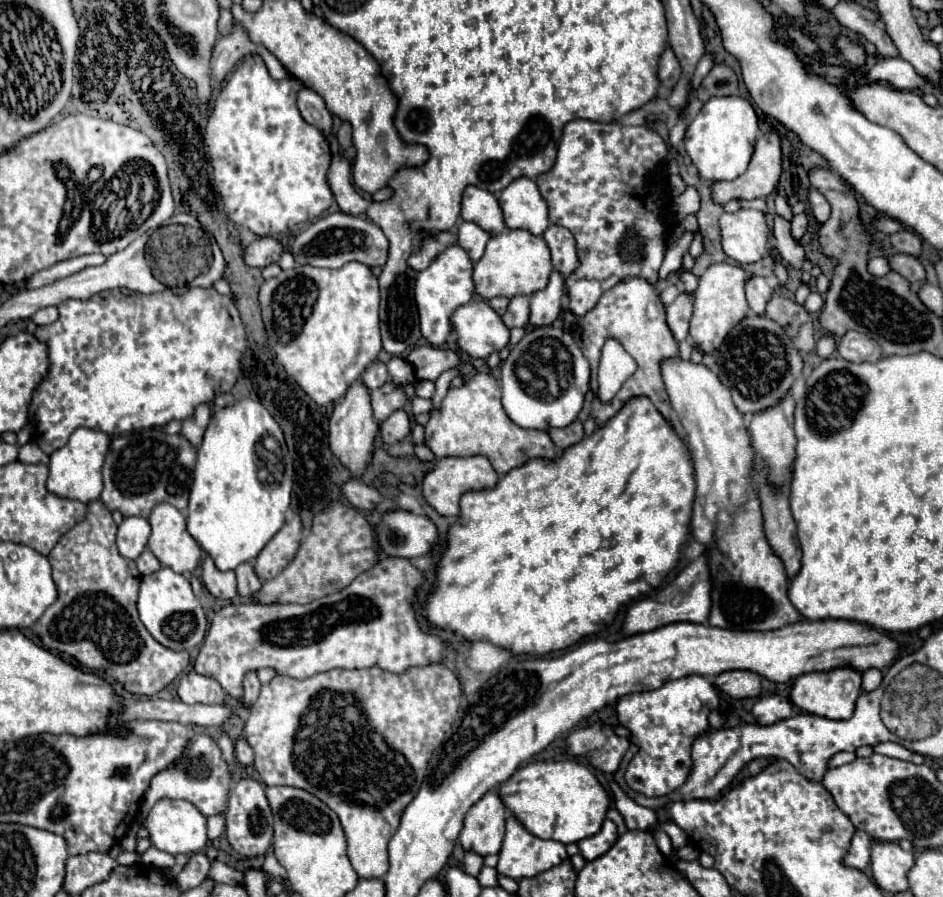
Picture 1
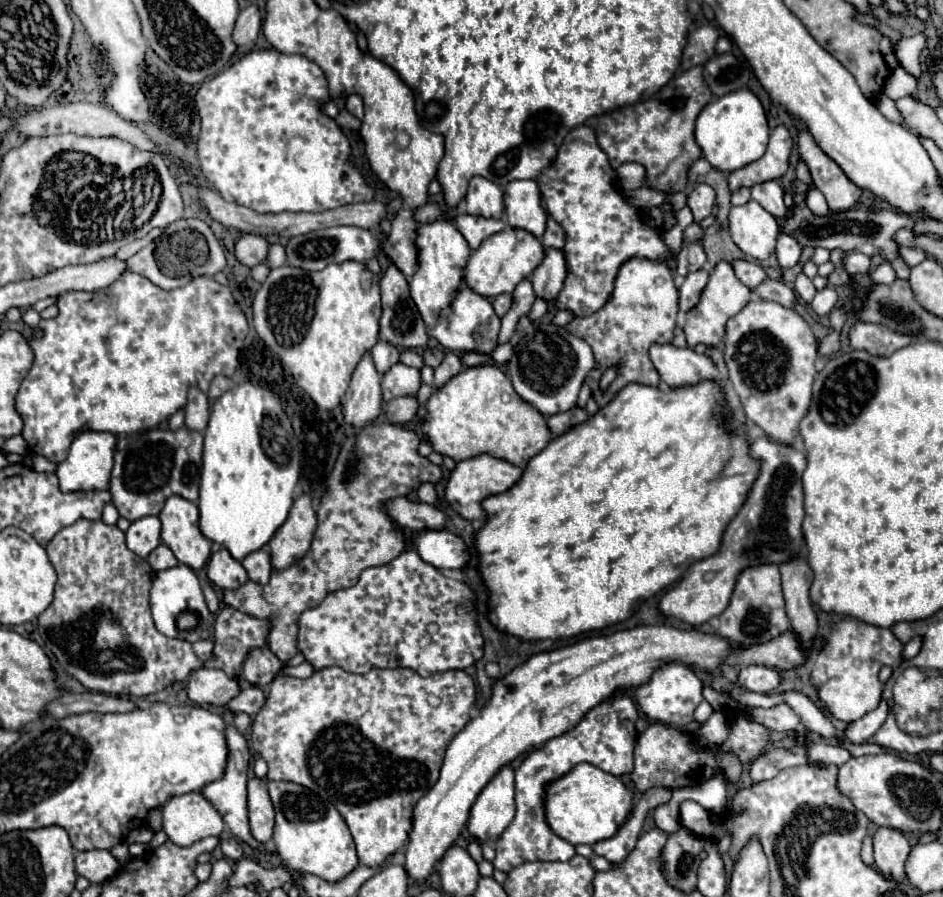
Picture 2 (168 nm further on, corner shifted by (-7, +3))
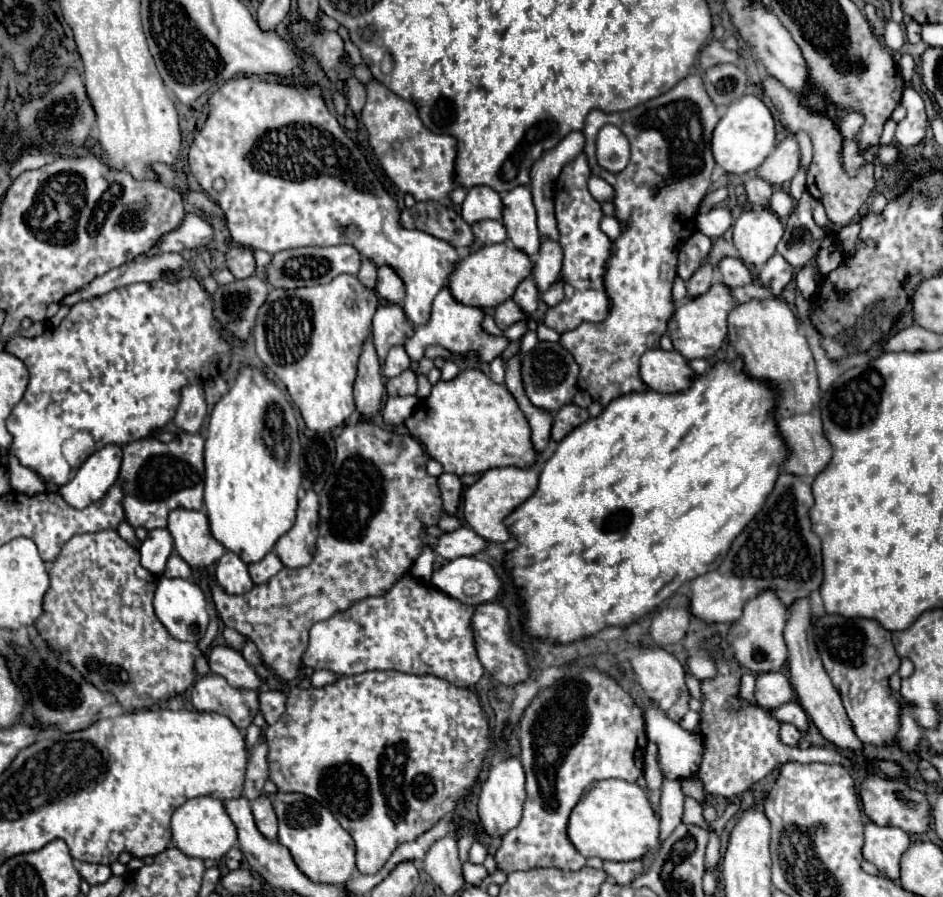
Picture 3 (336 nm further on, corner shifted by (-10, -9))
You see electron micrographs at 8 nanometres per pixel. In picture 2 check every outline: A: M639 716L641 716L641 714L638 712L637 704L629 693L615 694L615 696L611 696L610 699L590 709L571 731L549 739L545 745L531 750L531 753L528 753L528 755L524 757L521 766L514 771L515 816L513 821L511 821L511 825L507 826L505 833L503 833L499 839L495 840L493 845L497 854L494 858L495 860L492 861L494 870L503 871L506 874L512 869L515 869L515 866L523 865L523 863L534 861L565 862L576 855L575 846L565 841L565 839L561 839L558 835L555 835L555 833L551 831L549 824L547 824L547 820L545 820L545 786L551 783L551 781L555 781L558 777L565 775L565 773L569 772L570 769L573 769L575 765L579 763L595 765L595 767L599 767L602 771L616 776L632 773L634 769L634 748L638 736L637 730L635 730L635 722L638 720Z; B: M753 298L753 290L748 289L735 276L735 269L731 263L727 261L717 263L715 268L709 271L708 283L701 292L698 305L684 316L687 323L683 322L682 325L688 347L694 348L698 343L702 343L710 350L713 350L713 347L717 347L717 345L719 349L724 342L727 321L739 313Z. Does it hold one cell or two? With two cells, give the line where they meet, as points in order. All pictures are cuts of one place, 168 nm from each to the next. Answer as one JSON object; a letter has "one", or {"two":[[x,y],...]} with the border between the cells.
{"A":"one","B":"one"}

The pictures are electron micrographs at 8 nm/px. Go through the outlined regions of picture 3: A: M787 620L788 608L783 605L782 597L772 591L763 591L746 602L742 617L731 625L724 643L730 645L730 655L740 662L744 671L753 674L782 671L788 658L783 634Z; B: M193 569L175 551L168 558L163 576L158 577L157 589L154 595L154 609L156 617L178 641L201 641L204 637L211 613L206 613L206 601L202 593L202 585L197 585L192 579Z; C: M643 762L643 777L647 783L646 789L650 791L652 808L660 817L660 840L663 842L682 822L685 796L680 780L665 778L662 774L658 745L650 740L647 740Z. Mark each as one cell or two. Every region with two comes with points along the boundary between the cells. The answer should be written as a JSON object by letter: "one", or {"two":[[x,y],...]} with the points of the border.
{"A":"one","B":{"two":[[163,576],[177,577],[190,579]]},"C":{"two":[[665,778],[662,781],[657,810]]}}

